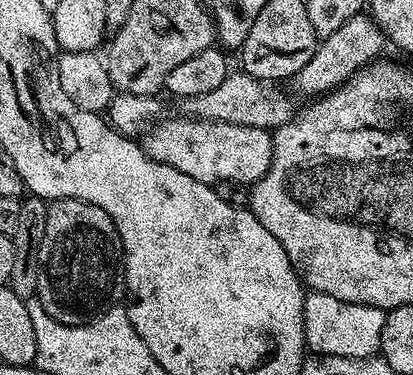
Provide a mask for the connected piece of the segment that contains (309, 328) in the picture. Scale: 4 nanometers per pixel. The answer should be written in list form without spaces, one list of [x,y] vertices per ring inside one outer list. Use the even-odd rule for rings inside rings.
[[[309,290],[304,296],[304,346],[312,355],[371,359],[380,350],[385,314],[382,307],[338,301],[338,297]]]

